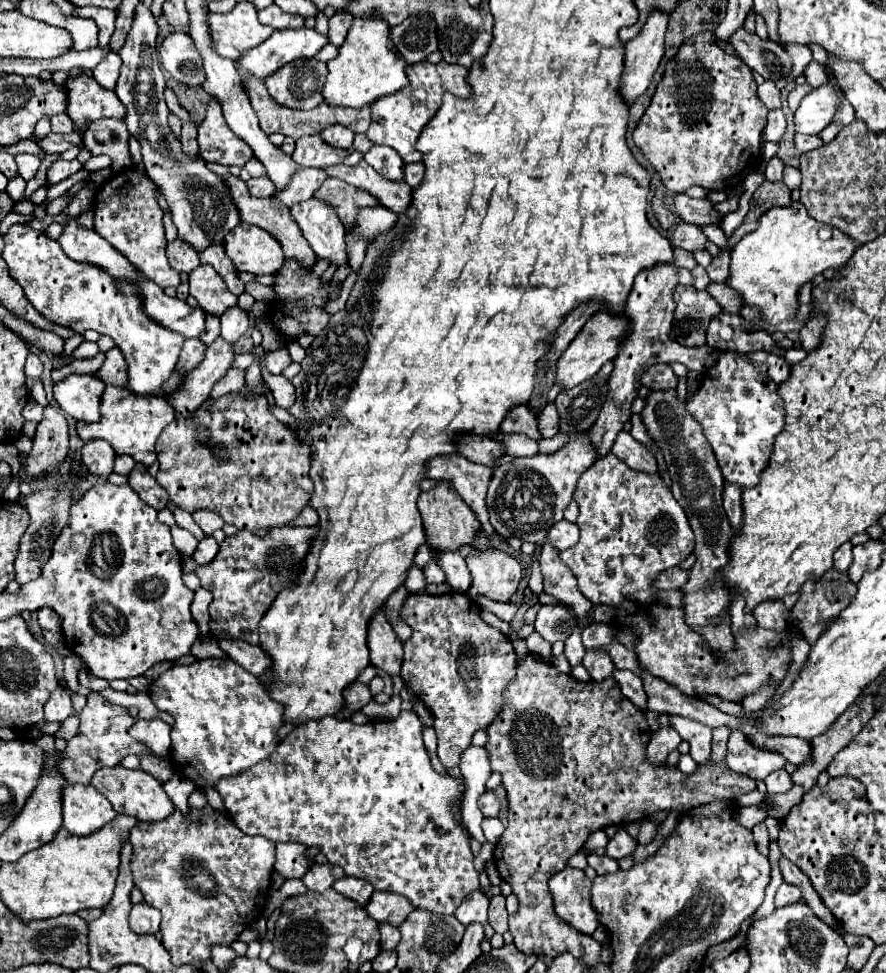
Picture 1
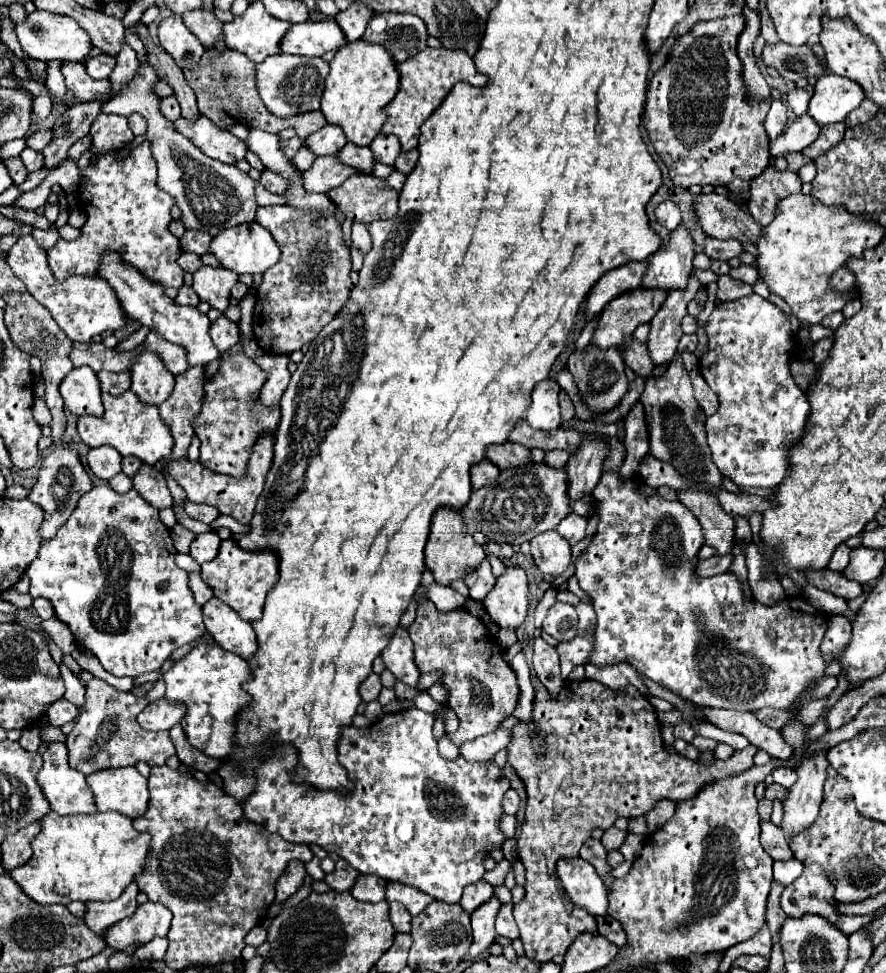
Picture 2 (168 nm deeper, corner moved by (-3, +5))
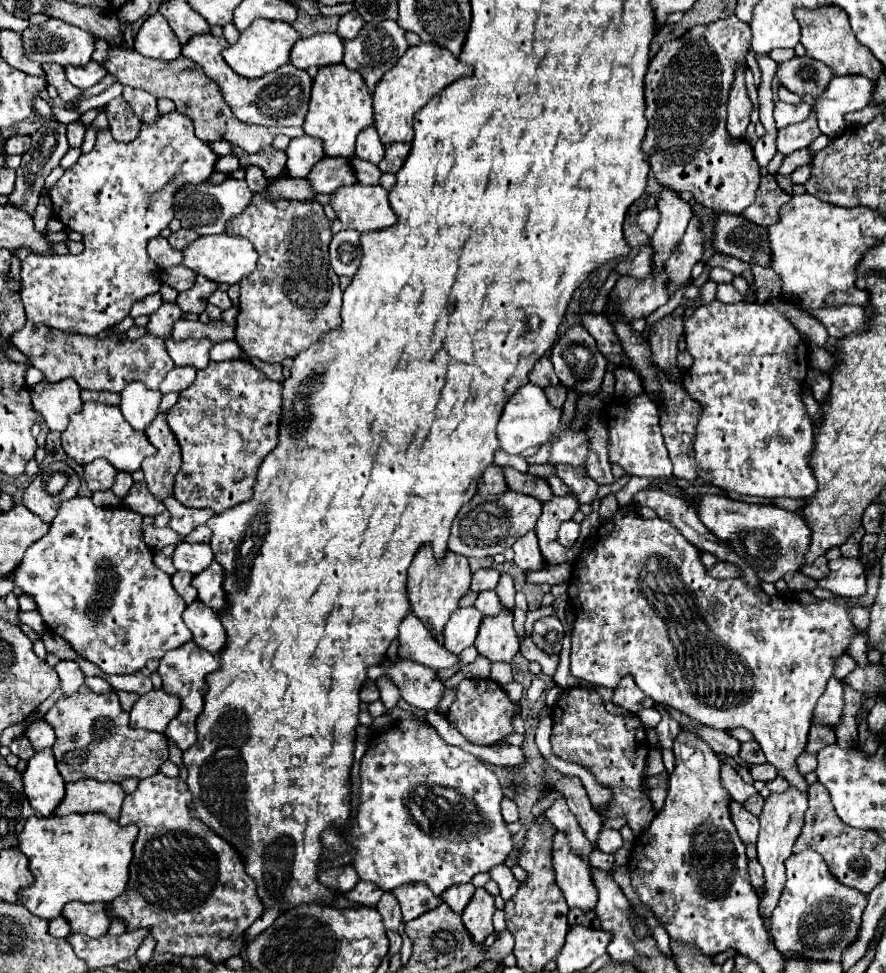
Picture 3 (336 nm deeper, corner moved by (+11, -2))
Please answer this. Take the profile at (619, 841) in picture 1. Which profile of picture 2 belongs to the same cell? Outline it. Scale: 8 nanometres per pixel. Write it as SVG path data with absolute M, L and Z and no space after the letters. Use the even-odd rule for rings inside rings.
M608 827L608 831L604 831L604 835L602 835L600 841L606 845L608 851L612 851L612 849L618 849L622 845L624 837L626 837L626 831L620 831L616 827Z

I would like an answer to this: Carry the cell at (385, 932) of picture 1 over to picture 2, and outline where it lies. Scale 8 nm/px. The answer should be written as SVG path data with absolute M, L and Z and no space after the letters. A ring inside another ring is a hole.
M392 903L390 905L390 919L392 919L392 925L396 929L396 933L408 933L410 931L410 921L412 921L412 915L408 913L408 909L402 905L402 903Z

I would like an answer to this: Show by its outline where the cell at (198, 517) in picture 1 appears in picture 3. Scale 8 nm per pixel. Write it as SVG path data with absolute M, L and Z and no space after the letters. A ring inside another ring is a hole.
M168 496L168 500L164 500L166 510L170 512L172 520L170 520L170 528L176 530L178 534L186 536L192 530L196 530L200 524L206 524L214 512L210 512L210 508L186 508L184 504L180 504L176 500L176 496Z

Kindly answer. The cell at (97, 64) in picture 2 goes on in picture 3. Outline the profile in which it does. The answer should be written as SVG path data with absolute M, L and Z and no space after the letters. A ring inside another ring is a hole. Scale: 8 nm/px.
M90 60L90 64L86 66L80 66L80 68L74 68L74 66L66 66L66 78L78 86L80 90L88 90L92 88L94 84L98 84L108 72L94 60Z

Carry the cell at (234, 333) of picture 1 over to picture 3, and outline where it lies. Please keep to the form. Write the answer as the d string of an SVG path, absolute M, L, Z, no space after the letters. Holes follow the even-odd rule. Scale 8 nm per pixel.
M192 338L182 342L166 340L166 346L176 366L194 366L196 370L200 370L200 368L206 368L206 364L210 362L210 350L214 344L210 344L210 340L206 338L202 340Z

